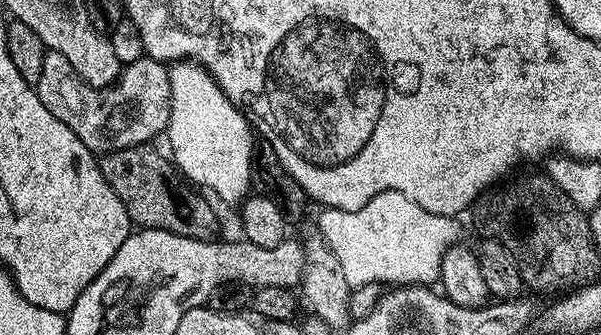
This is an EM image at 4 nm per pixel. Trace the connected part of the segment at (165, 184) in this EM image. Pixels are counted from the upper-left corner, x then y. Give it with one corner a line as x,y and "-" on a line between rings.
139,144
136,147
105,153
101,157
100,169
103,176
110,182
111,189
122,199
127,216
133,225
140,228
169,230
170,233
198,240
213,239
217,235
213,201
196,190
192,190
189,196
184,196
184,177
175,170
169,159
167,161
162,153
152,147
154,146
150,144

